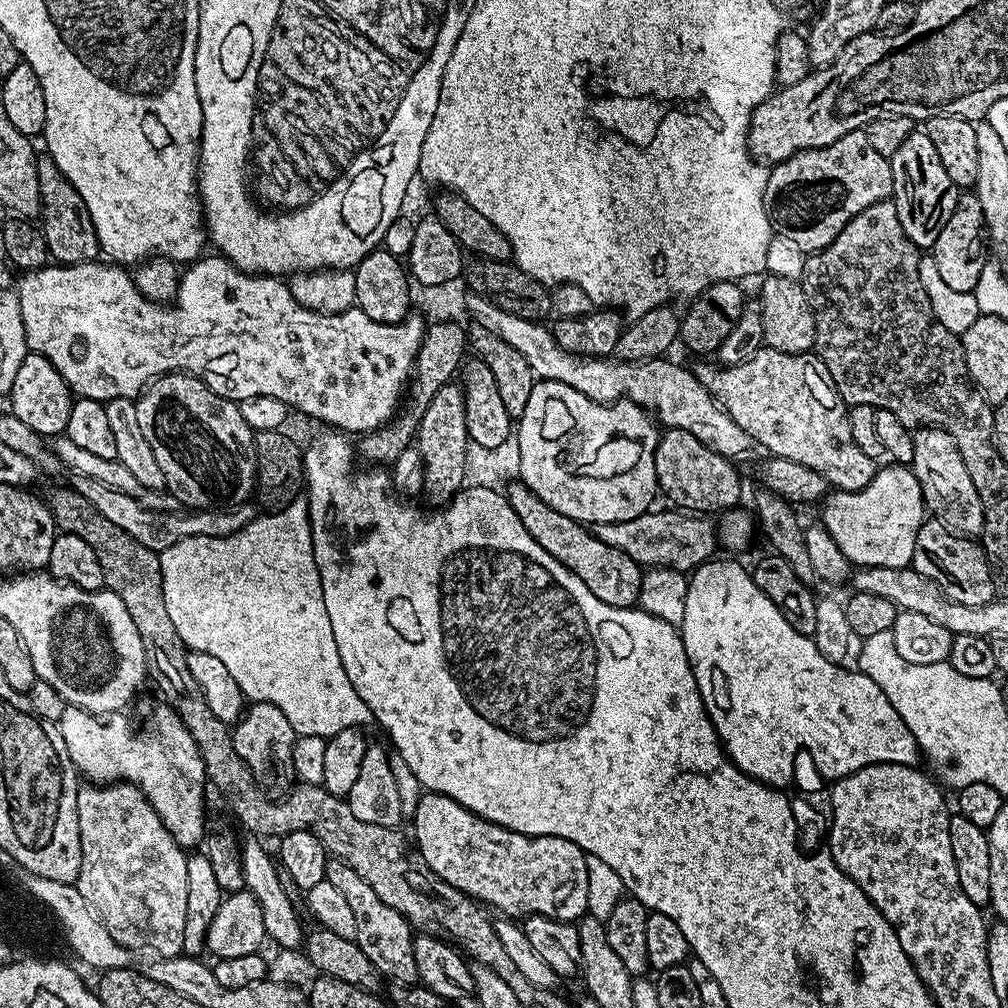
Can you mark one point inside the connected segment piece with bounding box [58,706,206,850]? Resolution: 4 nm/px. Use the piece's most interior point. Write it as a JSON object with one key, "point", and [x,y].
{"point":[161,760]}

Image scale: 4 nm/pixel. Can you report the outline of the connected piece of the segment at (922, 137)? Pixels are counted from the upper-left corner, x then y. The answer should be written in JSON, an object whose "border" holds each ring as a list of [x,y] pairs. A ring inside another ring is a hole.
{"border":[[[914,130],[902,146],[890,157],[892,161],[892,196],[896,201],[898,222],[902,222],[902,230],[906,230],[906,238],[914,242],[921,250],[930,250],[950,214],[954,214],[956,199],[961,189],[950,182],[950,174],[942,167],[942,158],[938,158],[938,150],[934,150],[934,142],[930,142],[927,132]]]}

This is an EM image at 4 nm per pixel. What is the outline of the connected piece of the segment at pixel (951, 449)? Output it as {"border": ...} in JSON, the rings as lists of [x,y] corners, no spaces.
{"border":[[[931,427],[917,429],[912,440],[914,458],[910,466],[923,490],[925,507],[953,531],[967,536],[981,535],[984,530],[982,500],[954,438],[948,431]]]}

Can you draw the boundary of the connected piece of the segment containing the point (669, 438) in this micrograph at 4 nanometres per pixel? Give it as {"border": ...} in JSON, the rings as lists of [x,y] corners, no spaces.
{"border":[[[670,428],[660,432],[660,440],[654,452],[654,474],[656,487],[673,500],[675,507],[692,514],[712,514],[735,508],[740,501],[740,476],[731,459],[698,442],[694,434],[681,428]]]}

